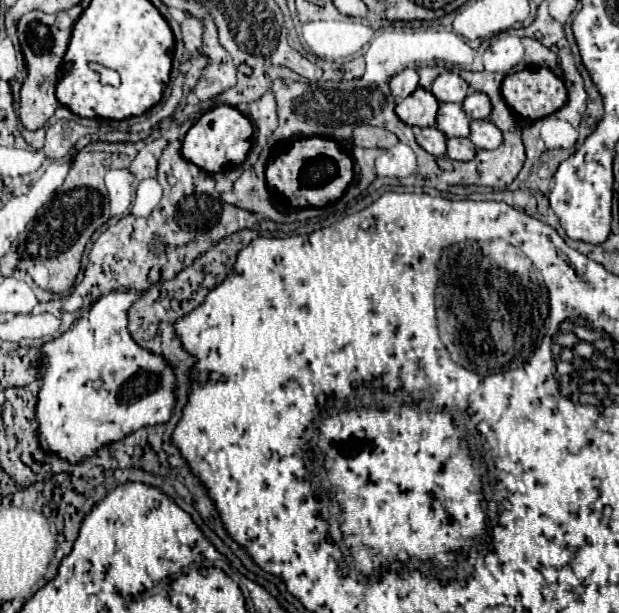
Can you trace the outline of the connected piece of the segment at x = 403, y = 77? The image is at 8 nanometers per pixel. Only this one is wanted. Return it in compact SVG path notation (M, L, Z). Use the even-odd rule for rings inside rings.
M406 68L406 70L402 70L400 74L396 74L390 80L390 90L392 90L392 94L396 98L406 98L406 96L410 96L418 88L418 80L420 80L418 70Z

